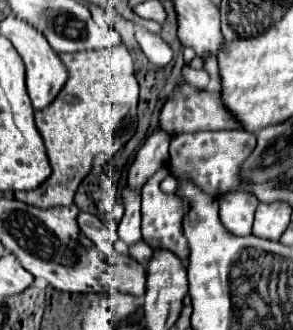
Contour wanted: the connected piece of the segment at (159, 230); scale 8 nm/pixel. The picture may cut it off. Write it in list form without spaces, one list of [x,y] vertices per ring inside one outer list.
[[[149,180],[143,188],[143,198],[141,198],[141,232],[143,232],[143,240],[153,248],[173,252],[179,260],[185,262],[189,258],[189,246],[187,246],[185,236],[183,236],[183,220],[185,220],[187,210],[189,210],[189,206],[187,206],[187,202],[183,202],[183,198],[179,198],[175,194],[163,194],[159,190],[159,182]]]

